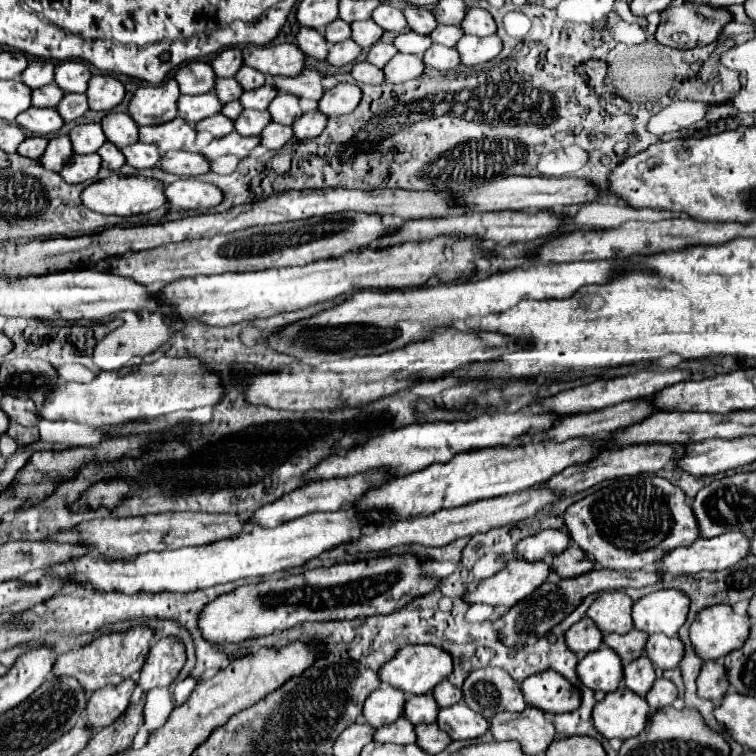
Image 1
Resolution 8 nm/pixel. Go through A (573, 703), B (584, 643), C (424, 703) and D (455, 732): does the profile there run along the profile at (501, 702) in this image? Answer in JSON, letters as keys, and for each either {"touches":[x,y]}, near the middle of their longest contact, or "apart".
{"A":{"touches":[523,695]},"B":"apart","C":"apart","D":{"touches":[475,711]}}

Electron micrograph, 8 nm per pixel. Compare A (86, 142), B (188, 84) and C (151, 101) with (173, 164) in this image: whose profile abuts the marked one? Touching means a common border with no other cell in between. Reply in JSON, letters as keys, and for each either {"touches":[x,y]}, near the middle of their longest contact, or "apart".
{"A":"apart","B":"apart","C":"apart"}

